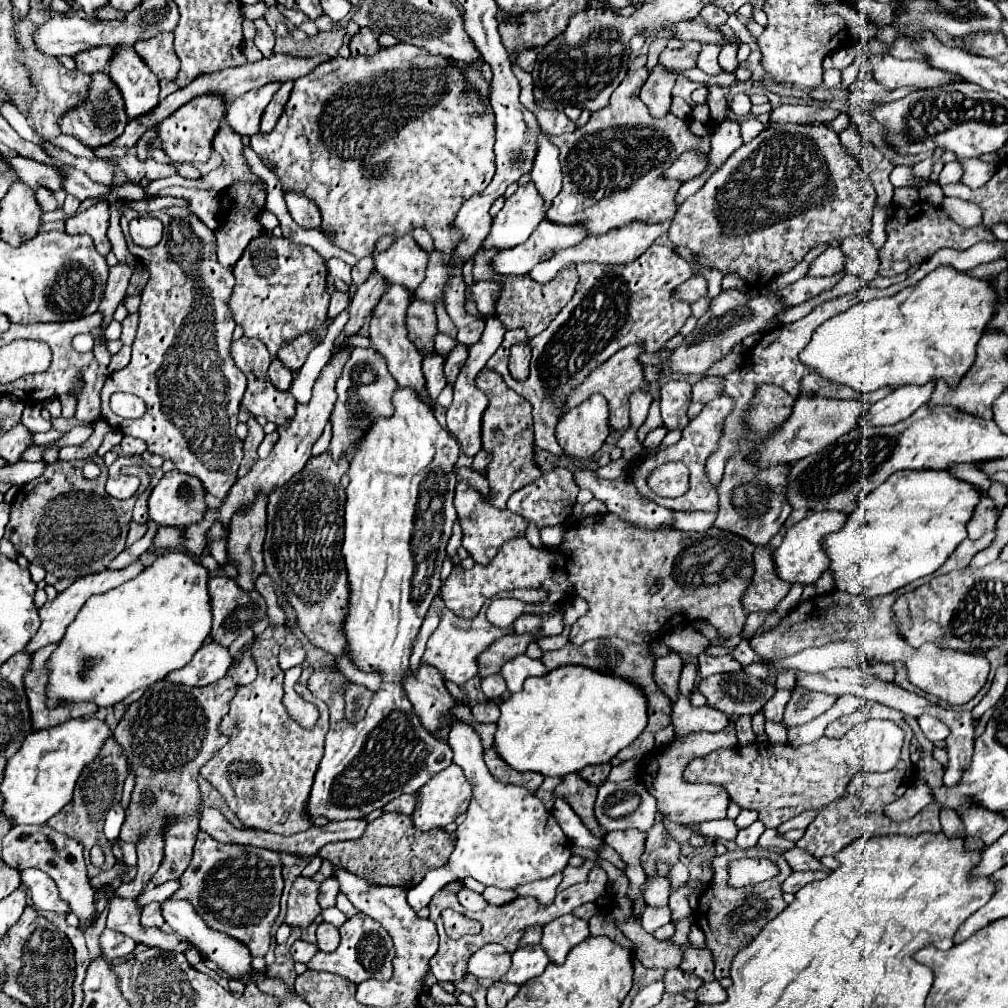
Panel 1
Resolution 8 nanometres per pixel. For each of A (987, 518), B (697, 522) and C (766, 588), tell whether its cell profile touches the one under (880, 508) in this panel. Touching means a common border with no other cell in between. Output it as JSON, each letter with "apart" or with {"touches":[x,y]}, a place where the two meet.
{"A":{"touches":[972,516]},"B":"apart","C":"apart"}

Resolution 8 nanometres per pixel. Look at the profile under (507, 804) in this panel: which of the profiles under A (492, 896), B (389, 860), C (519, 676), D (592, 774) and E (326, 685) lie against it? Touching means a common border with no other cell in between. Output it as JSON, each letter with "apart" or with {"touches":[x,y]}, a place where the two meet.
{"A":{"touches":[499,888]},"B":{"touches":[436,867]},"C":"apart","D":"apart","E":{"touches":[451,751]}}

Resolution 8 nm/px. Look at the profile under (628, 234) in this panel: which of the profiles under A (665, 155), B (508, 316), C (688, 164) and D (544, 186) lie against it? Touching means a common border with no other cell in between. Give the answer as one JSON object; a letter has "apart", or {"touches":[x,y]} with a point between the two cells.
{"A":{"touches":[628,224]},"B":{"touches":[552,277]},"C":"apart","D":"apart"}

